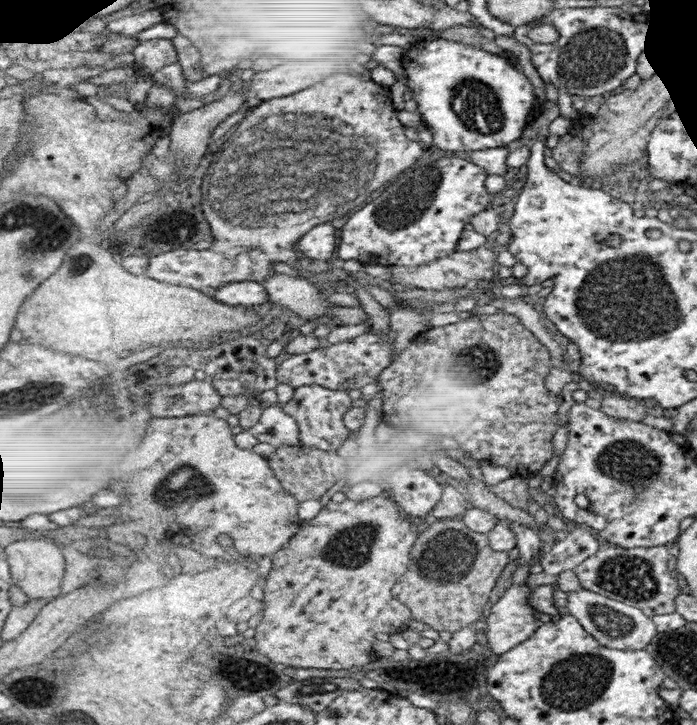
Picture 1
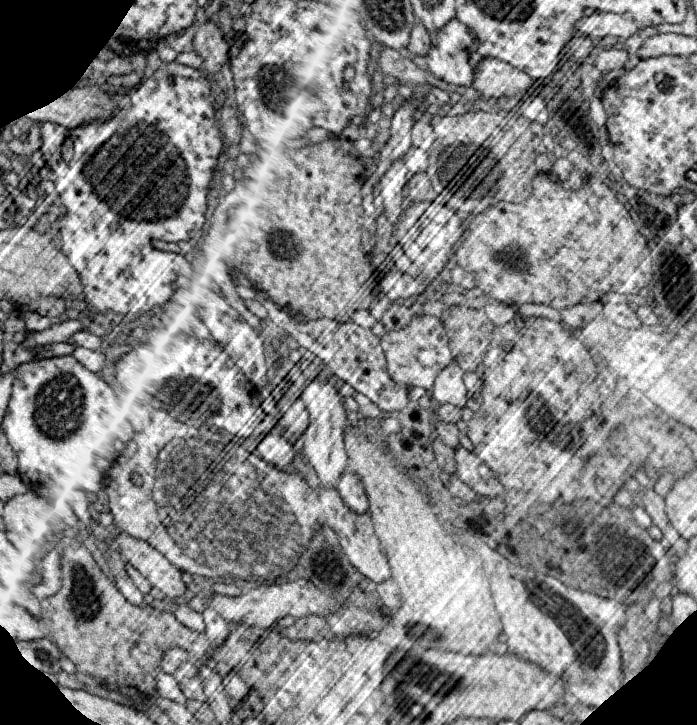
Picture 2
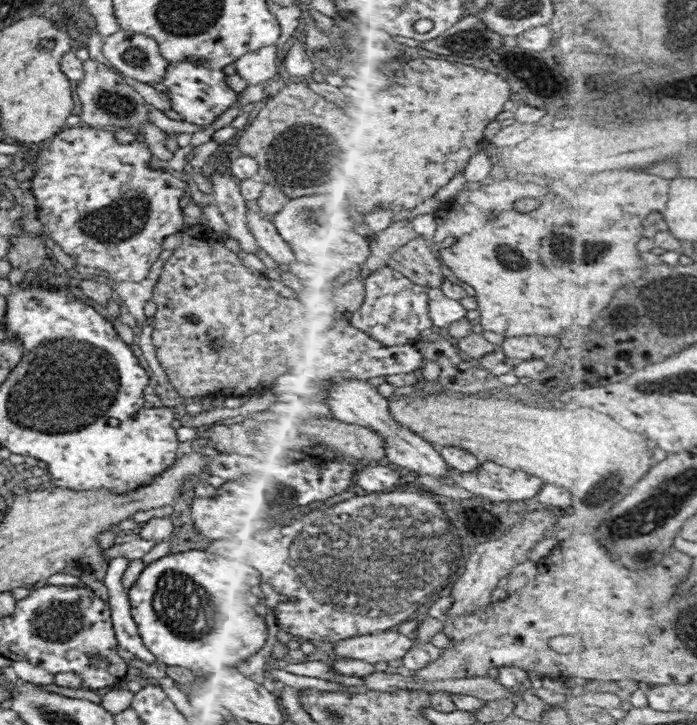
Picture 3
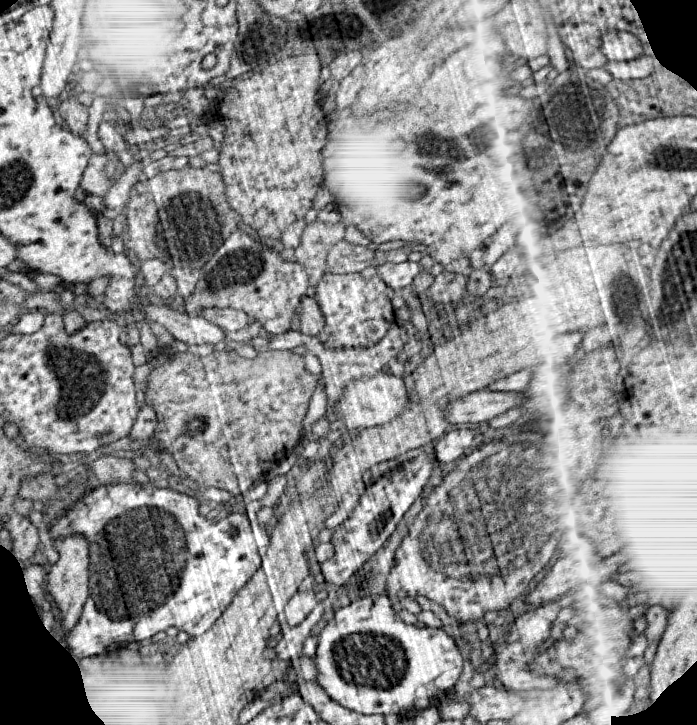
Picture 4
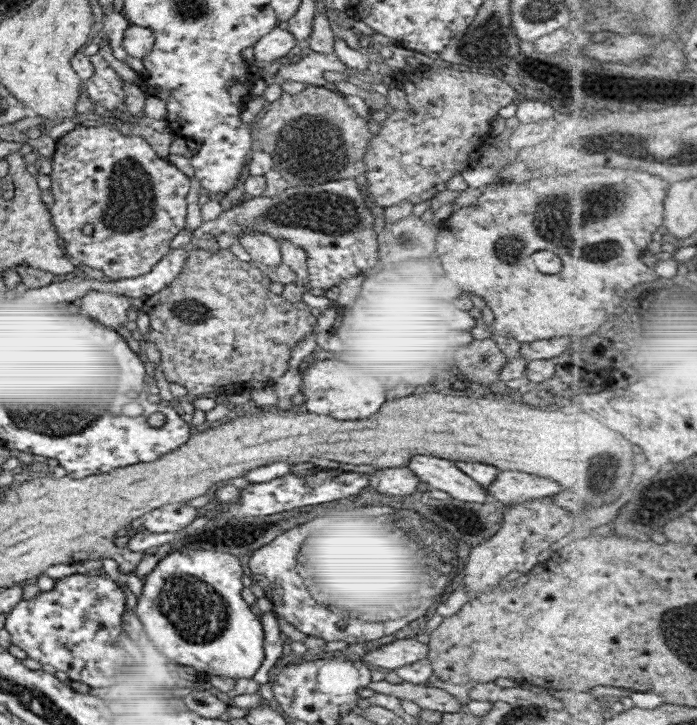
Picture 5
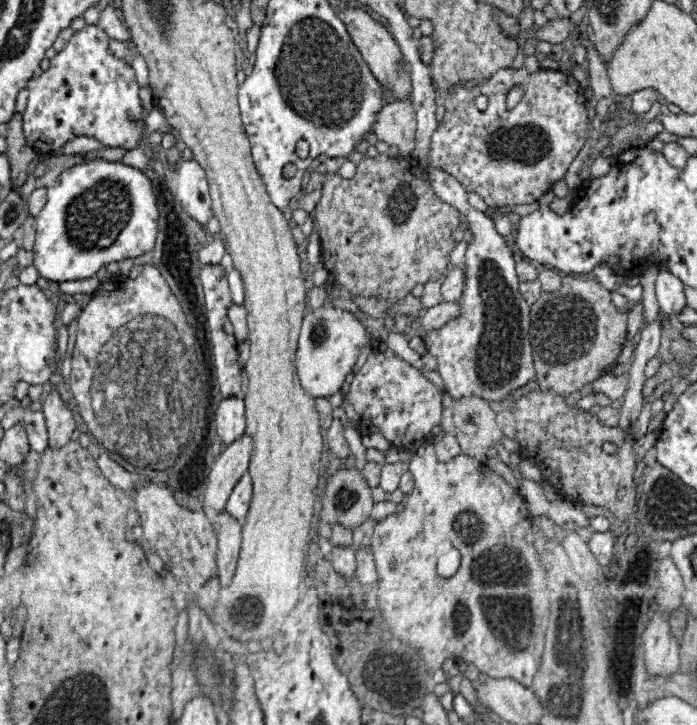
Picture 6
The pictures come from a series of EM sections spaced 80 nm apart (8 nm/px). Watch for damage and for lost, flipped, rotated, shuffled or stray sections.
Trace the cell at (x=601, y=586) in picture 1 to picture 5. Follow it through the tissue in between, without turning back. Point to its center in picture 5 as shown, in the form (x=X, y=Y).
(x=106, y=88)

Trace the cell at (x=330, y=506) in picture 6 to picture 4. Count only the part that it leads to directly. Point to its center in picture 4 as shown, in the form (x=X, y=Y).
(x=448, y=287)

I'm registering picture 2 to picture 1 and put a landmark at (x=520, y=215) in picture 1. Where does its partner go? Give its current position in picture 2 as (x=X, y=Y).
(x=128, y=305)

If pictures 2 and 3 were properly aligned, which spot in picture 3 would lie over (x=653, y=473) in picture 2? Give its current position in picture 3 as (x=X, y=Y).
(x=642, y=221)

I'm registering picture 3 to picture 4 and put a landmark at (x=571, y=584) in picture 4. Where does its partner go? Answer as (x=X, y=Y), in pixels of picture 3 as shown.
(x=392, y=658)

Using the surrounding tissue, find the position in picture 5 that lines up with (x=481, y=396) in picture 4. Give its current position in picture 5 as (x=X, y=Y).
(x=437, y=462)

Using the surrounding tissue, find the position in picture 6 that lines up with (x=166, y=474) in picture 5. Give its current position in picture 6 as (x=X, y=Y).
(x=237, y=180)

